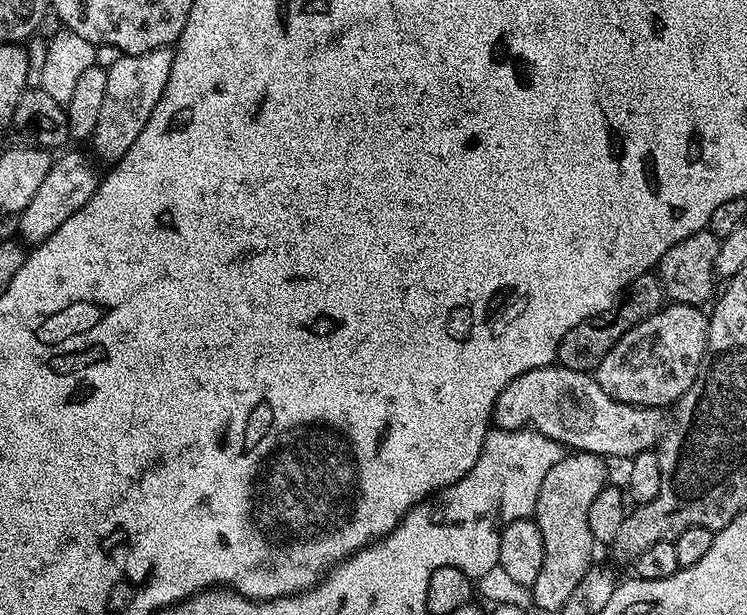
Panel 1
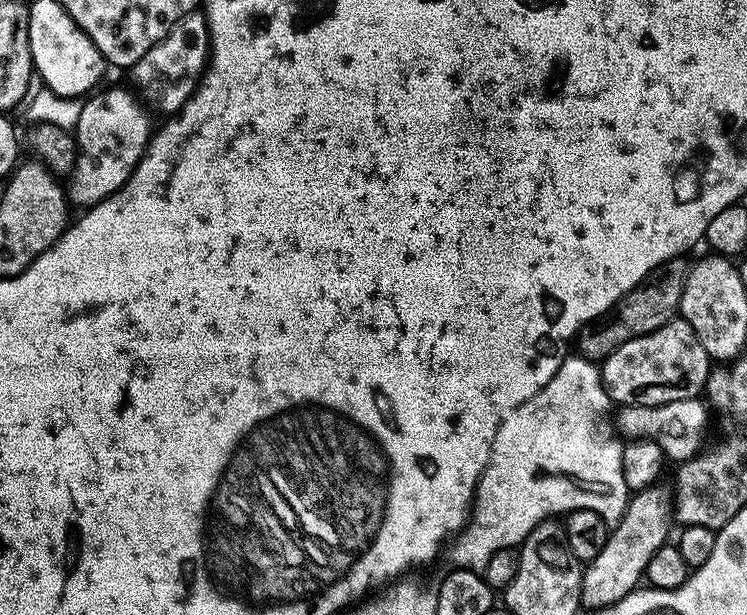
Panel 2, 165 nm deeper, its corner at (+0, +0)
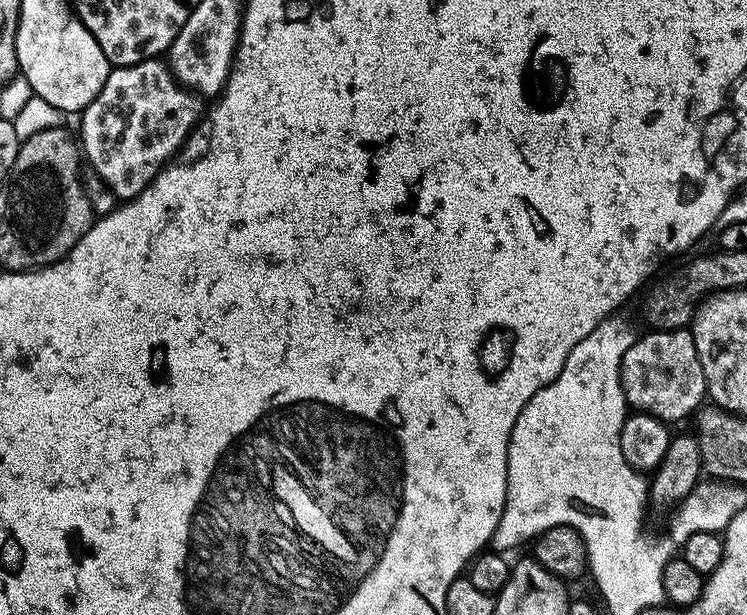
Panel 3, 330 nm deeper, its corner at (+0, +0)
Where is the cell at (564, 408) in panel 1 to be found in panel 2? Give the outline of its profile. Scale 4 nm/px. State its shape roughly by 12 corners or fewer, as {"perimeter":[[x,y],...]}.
{"perimeter":[[703,399],[623,405],[616,428],[649,440],[669,461],[701,451],[710,412]]}

